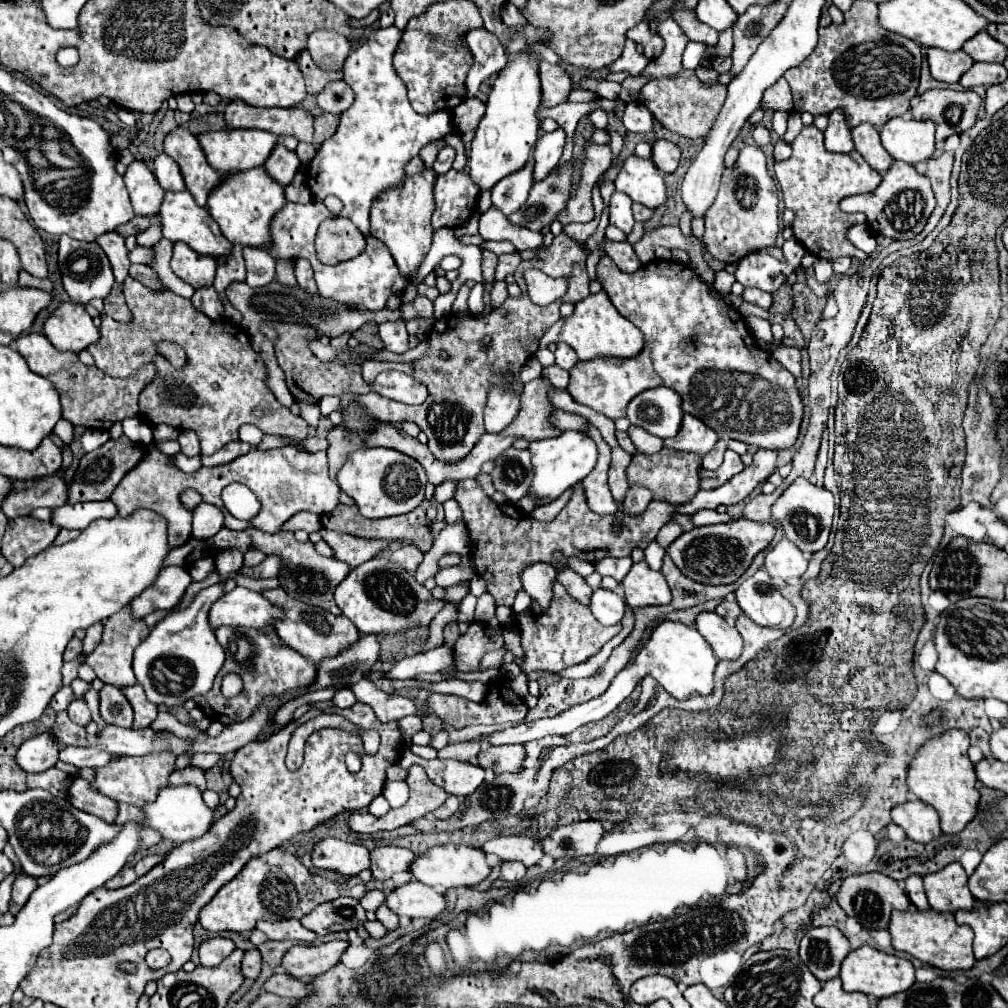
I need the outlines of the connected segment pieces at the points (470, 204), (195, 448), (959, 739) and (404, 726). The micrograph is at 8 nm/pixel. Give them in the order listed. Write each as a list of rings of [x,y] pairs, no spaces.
[[[450,169],[444,175],[438,175],[434,185],[436,209],[432,215],[432,227],[458,227],[474,215],[480,189],[470,181],[470,175],[464,171]]]
[[[183,430],[178,437],[181,453],[192,457],[192,455],[198,455],[200,453],[200,445],[198,445],[198,437],[192,430]]]
[[[946,729],[944,733],[928,739],[914,755],[908,767],[908,789],[924,803],[932,805],[942,823],[944,833],[958,833],[966,827],[968,821],[972,821],[976,813],[976,803],[980,799],[980,793],[976,789],[976,773],[974,765],[968,759],[966,751],[970,747],[970,737],[962,729]]]
[[[406,716],[399,720],[400,730],[402,731],[402,741],[405,747],[410,747],[411,738],[414,733],[422,730],[422,721],[417,716]]]

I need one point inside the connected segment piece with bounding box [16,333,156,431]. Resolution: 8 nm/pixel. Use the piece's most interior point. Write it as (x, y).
(89, 397)

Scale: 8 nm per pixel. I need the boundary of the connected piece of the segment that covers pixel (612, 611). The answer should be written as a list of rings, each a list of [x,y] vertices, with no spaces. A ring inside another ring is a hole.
[[[598,587],[590,599],[590,611],[602,625],[608,627],[608,625],[616,625],[624,617],[626,603],[616,591]]]

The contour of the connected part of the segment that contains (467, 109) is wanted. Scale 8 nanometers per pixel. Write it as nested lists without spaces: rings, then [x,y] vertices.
[[[464,99],[458,107],[454,107],[452,111],[452,121],[454,121],[454,129],[458,133],[466,133],[470,129],[478,127],[478,121],[482,119],[484,113],[484,103],[480,99]]]

